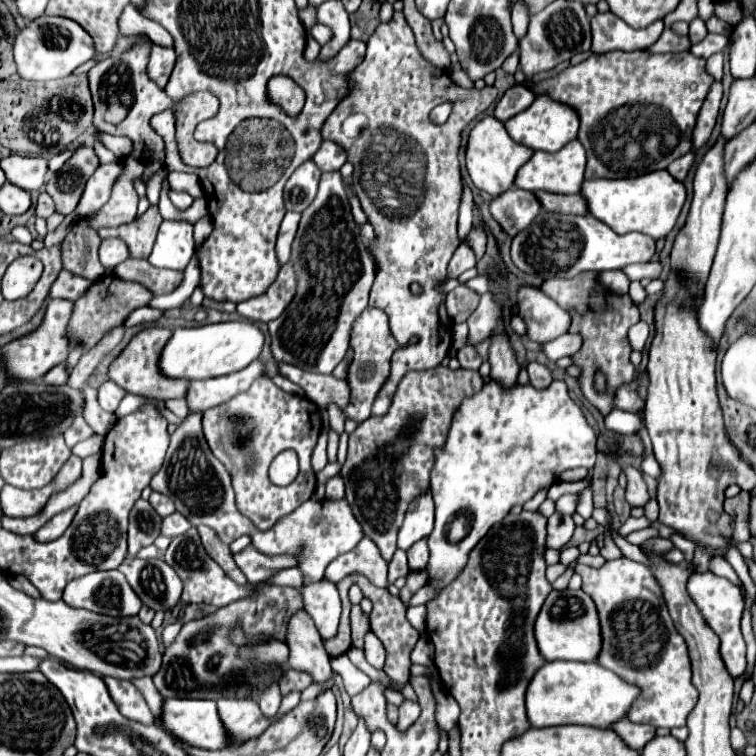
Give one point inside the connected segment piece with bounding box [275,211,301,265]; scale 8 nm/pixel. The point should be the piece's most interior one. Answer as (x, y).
(291, 220)

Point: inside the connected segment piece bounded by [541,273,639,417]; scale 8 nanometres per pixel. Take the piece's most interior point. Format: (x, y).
(602, 318)

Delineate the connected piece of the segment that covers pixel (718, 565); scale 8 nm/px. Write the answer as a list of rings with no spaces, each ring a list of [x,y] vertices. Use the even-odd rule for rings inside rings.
[[[715,553],[715,555],[713,555],[709,570],[716,575],[727,578],[732,583],[742,588],[742,583],[734,569],[723,557],[721,557],[720,553]]]

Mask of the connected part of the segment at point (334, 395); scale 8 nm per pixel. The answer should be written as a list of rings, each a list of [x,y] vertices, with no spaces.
[[[279,363],[279,373],[297,383],[305,391],[305,395],[319,407],[325,407],[329,403],[345,407],[349,403],[349,385],[345,379],[337,379],[333,375],[305,373],[299,367],[285,363]]]

